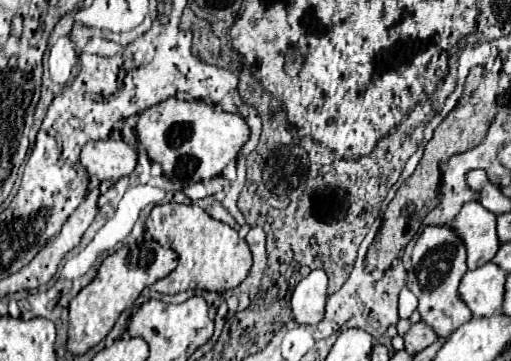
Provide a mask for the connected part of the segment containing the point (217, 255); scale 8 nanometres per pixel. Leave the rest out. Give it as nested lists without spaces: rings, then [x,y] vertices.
[[[161,204],[151,210],[145,220],[147,232],[161,246],[167,246],[179,254],[177,268],[167,276],[157,280],[151,288],[161,294],[179,294],[185,290],[207,290],[225,292],[237,288],[249,274],[253,260],[251,250],[245,240],[237,236],[229,224],[213,220],[203,208],[195,204]]]

